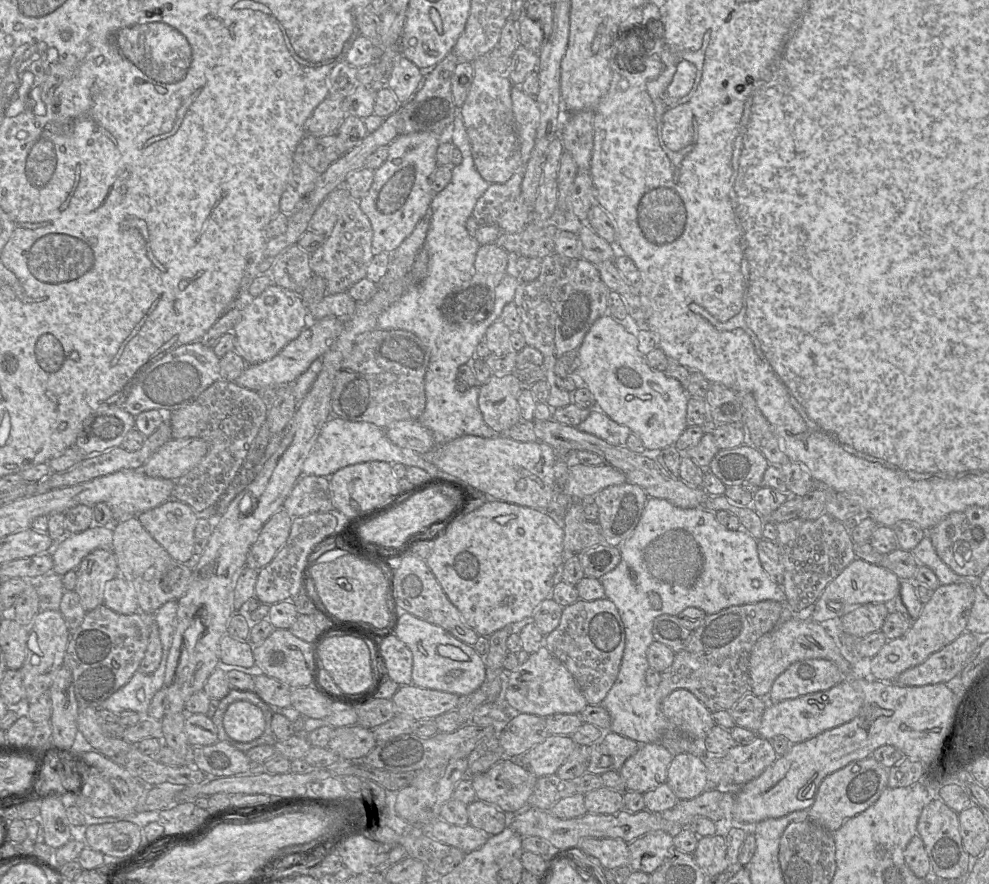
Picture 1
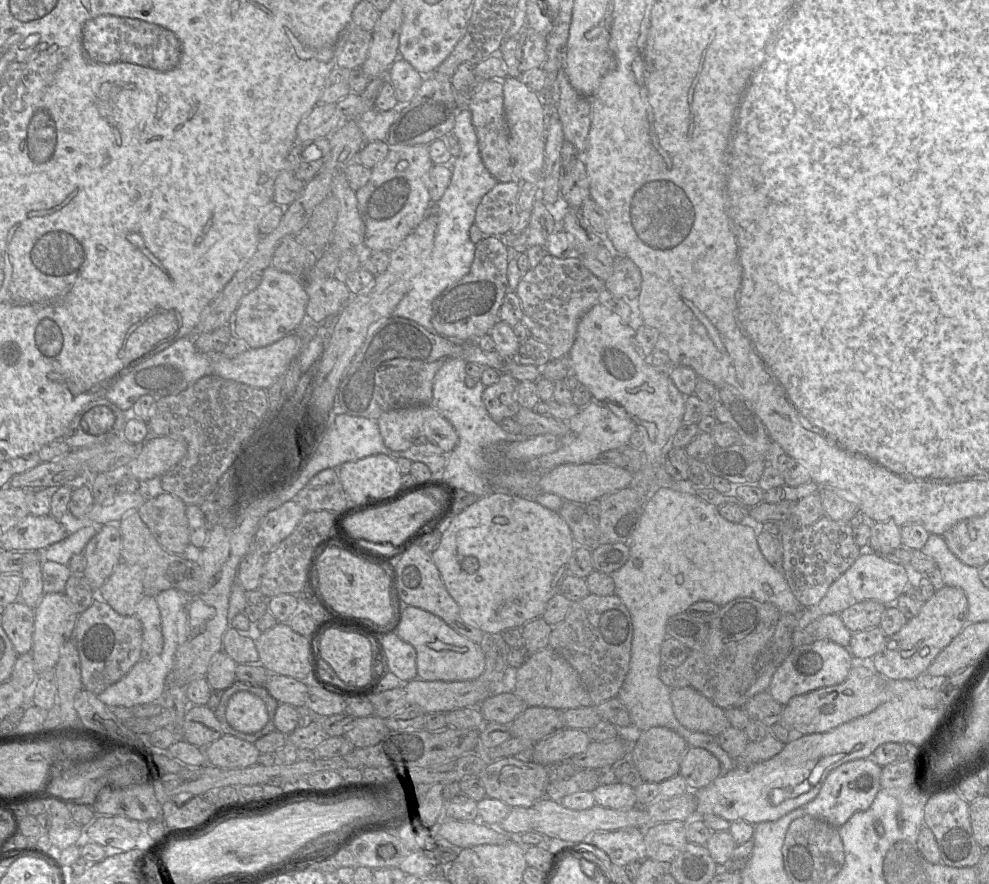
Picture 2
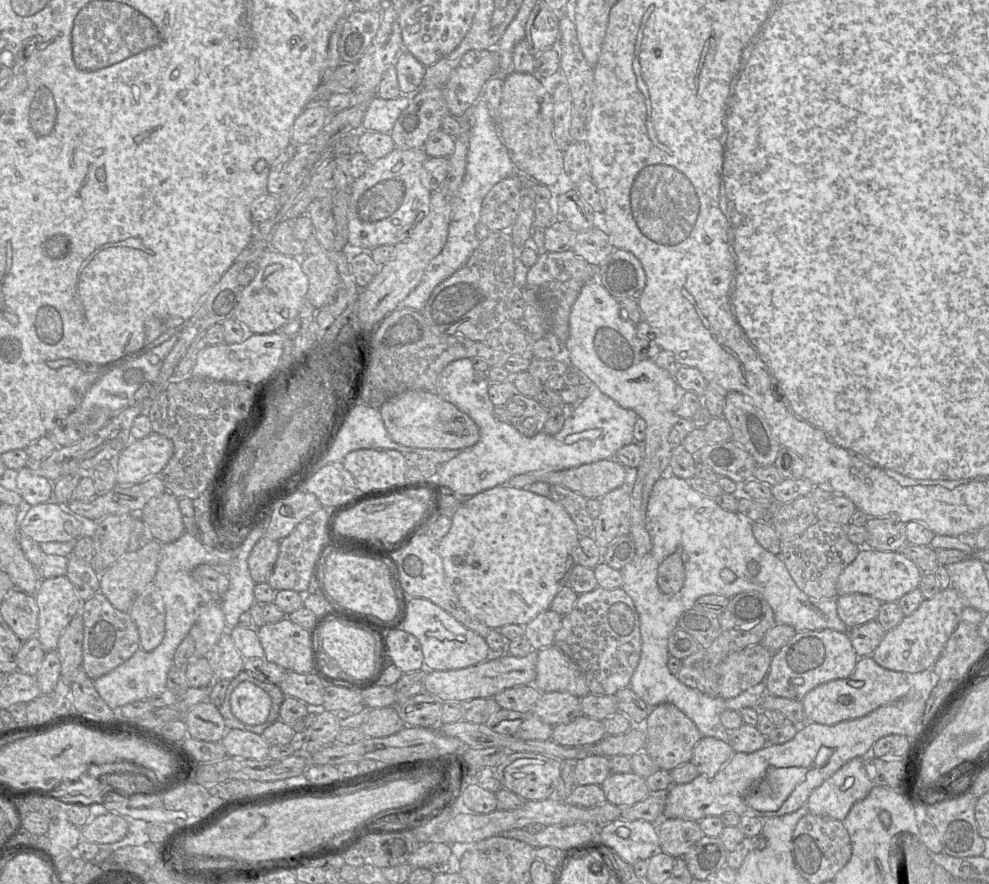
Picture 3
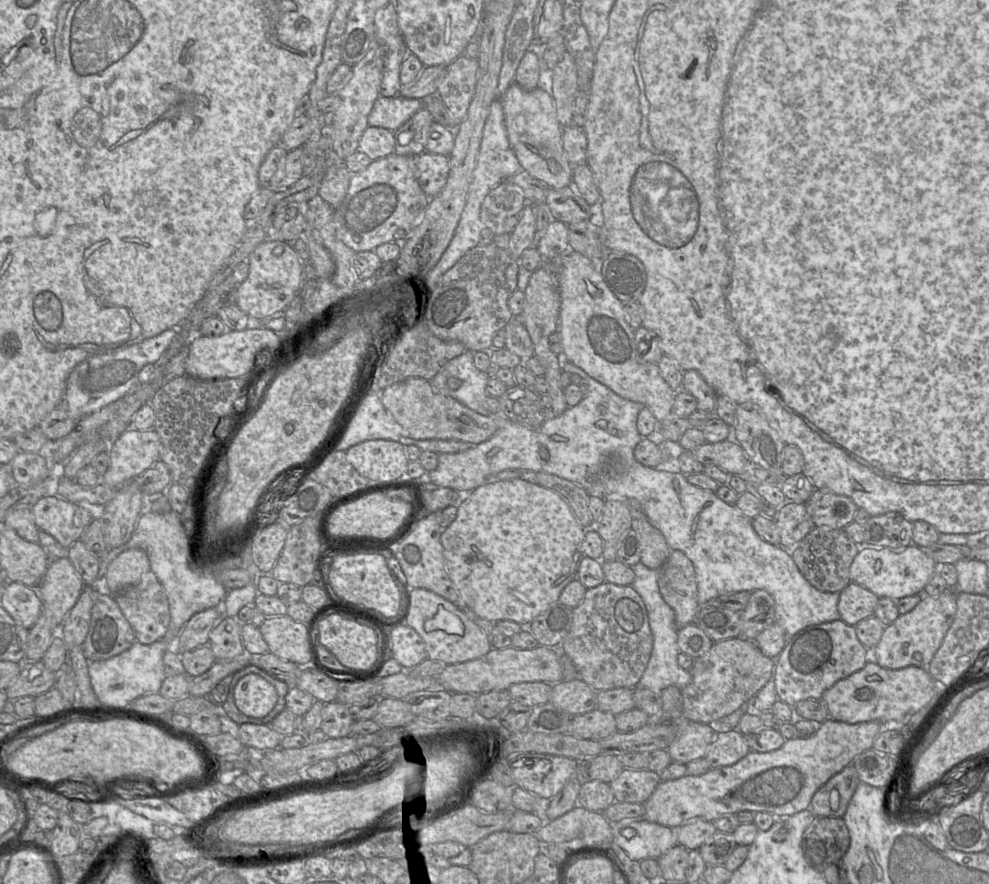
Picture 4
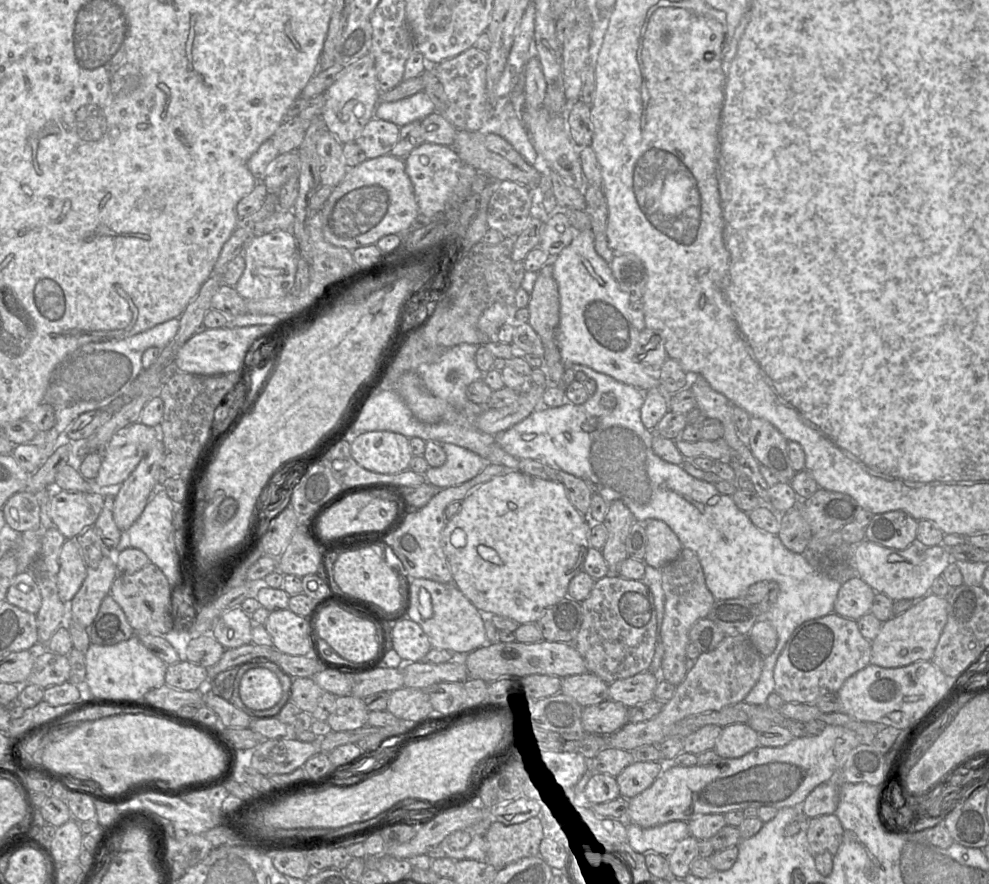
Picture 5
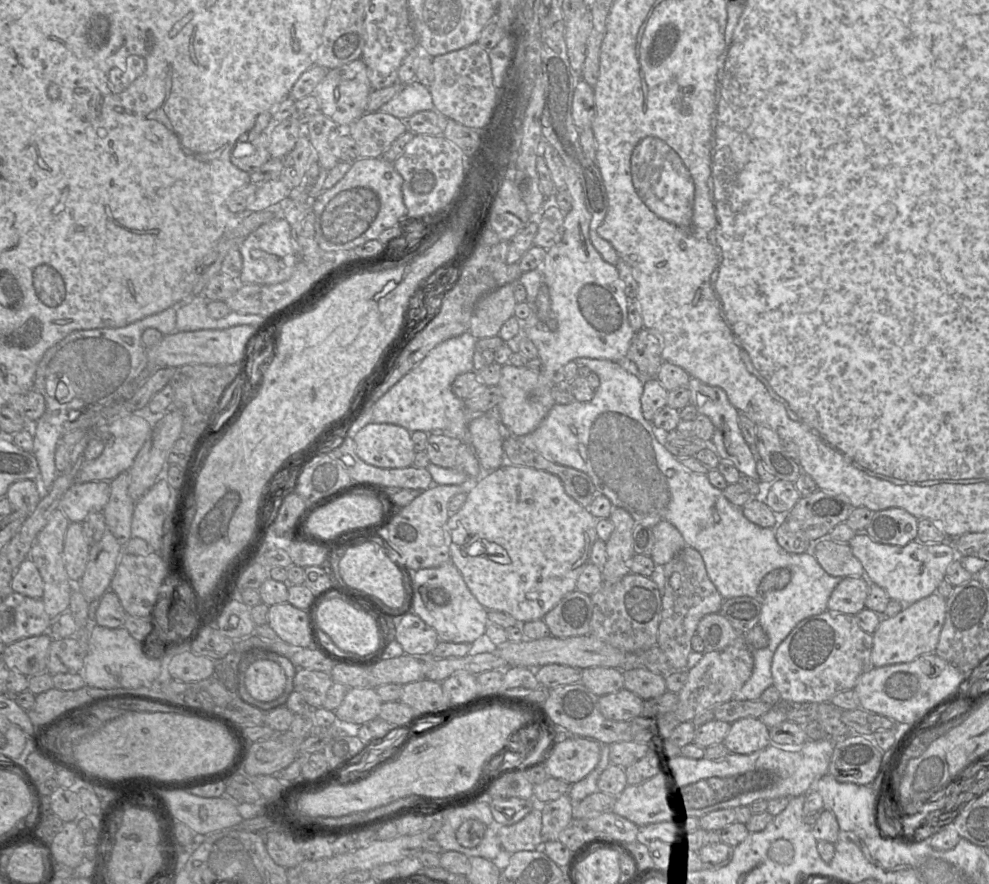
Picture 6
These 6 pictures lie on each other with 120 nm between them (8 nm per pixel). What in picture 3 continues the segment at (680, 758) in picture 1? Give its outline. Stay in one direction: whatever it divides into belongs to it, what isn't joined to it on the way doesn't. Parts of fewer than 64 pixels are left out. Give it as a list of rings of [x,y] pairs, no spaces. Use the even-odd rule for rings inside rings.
[[[702,737],[694,747],[690,762],[697,767],[699,774],[713,776],[731,759],[734,752],[729,743],[714,737]]]

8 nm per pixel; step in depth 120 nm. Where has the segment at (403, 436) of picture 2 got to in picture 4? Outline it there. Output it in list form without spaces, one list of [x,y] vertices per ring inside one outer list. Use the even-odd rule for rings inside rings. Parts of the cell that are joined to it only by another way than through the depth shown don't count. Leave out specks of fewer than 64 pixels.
[[[407,378],[386,387],[379,394],[386,410],[403,428],[403,434],[417,440],[458,440],[479,444],[490,439],[499,427],[510,421],[502,412],[490,416],[474,412],[459,401],[437,392],[424,378]]]

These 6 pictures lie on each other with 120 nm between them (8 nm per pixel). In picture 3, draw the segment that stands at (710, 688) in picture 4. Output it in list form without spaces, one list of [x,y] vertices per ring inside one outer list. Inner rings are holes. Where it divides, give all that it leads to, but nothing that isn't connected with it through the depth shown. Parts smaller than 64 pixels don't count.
[[[761,644],[726,657],[719,665],[719,697],[735,698],[763,681],[769,672],[772,652]]]

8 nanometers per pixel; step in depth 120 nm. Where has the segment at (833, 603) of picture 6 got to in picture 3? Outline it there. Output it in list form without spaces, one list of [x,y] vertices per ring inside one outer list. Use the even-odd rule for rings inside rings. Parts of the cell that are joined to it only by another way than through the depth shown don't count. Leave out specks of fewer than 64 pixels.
[[[859,593],[837,597],[839,618],[848,629],[853,629],[869,621],[876,620],[882,604],[881,601],[874,597]]]

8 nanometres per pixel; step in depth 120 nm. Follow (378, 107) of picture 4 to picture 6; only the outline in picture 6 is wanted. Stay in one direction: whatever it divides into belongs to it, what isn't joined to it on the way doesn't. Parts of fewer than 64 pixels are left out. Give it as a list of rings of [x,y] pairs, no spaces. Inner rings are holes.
[[[416,79],[404,84],[400,93],[379,110],[403,121],[422,111],[437,111],[430,89]]]

